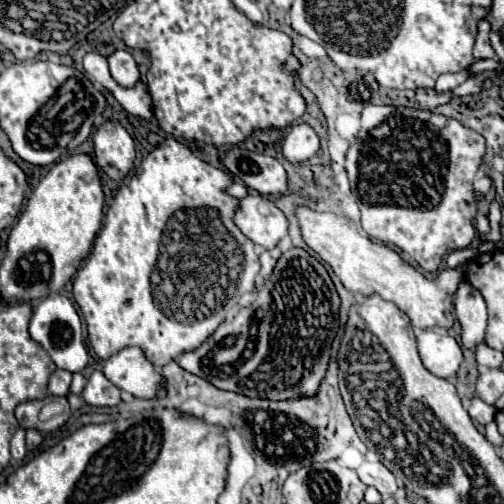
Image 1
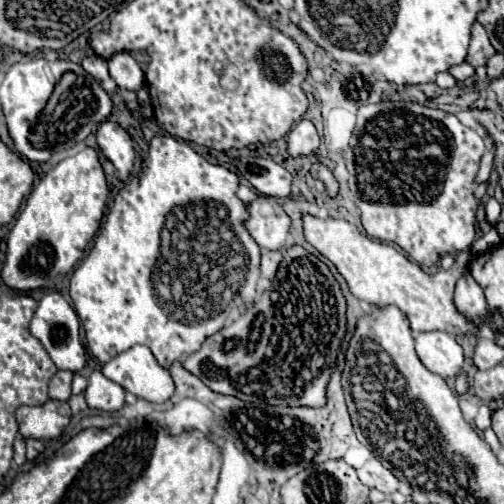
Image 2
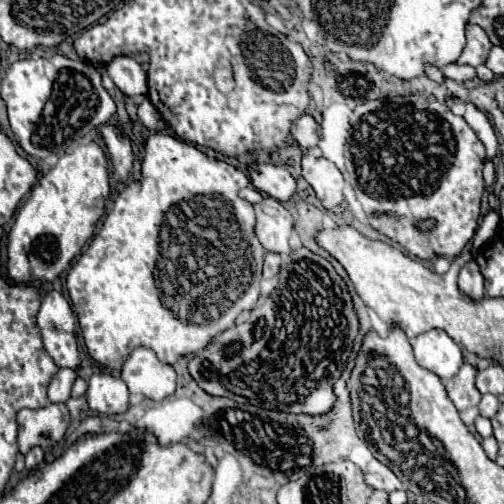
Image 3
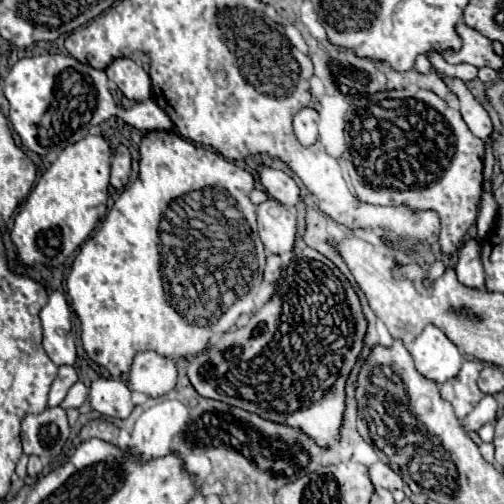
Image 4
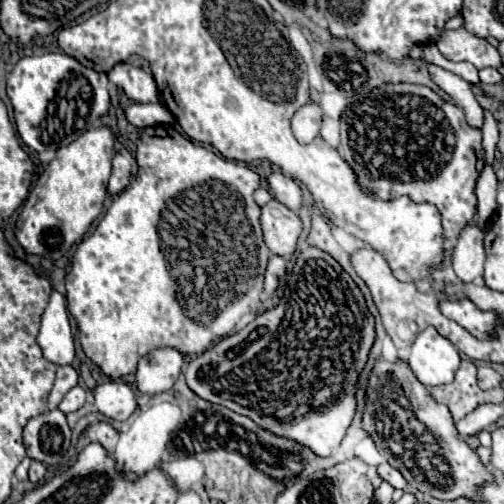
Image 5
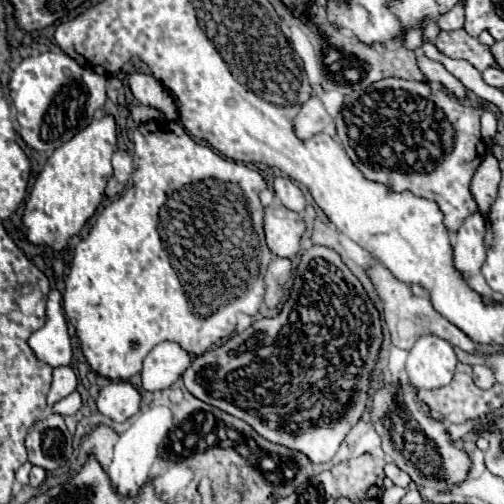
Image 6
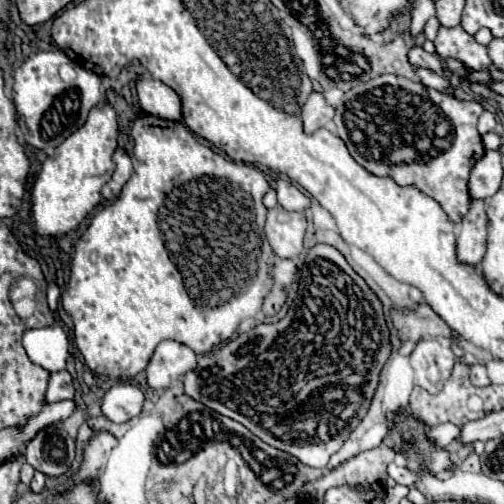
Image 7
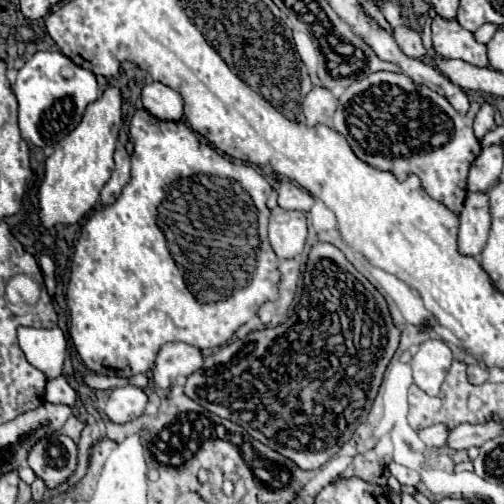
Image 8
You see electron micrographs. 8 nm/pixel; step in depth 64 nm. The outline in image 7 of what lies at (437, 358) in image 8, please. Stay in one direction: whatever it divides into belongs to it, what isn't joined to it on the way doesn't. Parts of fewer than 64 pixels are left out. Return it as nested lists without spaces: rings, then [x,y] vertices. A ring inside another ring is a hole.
[[[422,338],[410,354],[410,366],[414,368],[414,382],[436,394],[446,384],[454,368],[454,352],[450,342],[440,338]]]

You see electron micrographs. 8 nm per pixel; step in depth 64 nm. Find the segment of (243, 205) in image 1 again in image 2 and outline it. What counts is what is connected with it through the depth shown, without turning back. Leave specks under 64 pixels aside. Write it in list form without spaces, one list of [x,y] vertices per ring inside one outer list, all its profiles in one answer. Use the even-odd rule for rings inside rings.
[[[258,196],[254,202],[246,204],[246,210],[248,220],[244,220],[244,228],[256,244],[266,250],[280,250],[290,230],[290,218],[280,202],[276,198]]]

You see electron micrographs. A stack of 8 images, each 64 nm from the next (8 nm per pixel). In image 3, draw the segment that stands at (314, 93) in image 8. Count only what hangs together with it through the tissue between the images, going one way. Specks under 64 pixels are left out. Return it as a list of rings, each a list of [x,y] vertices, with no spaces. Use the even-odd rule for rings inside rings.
[[[310,114],[300,116],[300,120],[294,124],[292,130],[292,140],[296,142],[296,146],[300,146],[302,150],[310,150],[318,146],[318,124]]]

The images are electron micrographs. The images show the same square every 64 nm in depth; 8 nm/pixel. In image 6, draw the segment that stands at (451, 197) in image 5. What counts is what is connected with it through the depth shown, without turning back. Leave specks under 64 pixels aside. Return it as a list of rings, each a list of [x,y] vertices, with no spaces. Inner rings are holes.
[[[388,78],[372,84],[372,88],[364,92],[350,92],[344,98],[344,106],[336,118],[338,142],[368,180],[380,182],[392,192],[410,190],[416,196],[434,200],[444,214],[448,232],[456,232],[462,222],[478,210],[470,192],[470,180],[482,164],[482,156],[486,156],[480,136],[480,114],[480,108],[448,106],[448,98],[442,94],[426,94],[422,88],[410,88],[408,80]]]

